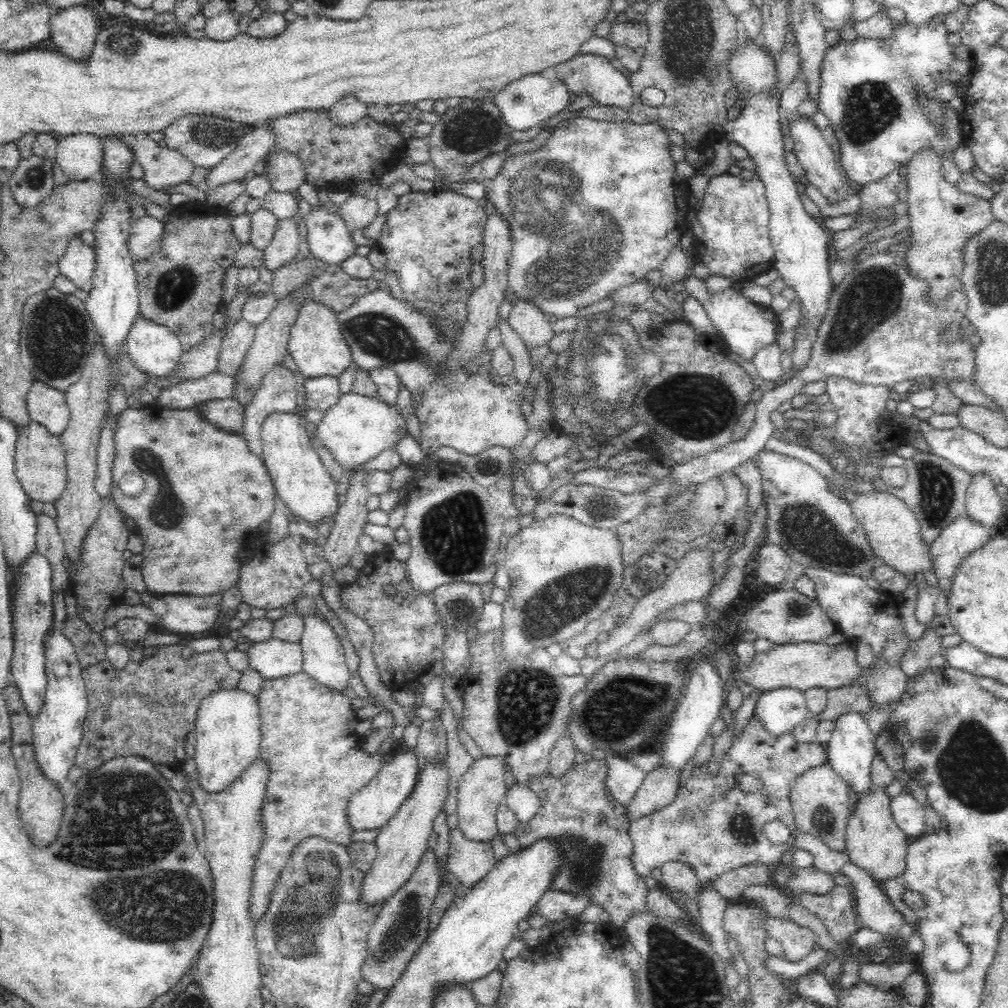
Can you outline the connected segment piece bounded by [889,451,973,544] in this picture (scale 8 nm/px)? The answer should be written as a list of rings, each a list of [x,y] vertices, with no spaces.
[[[918,451],[914,458],[906,459],[903,467],[908,473],[906,484],[898,488],[893,487],[889,493],[903,500],[906,506],[915,512],[924,542],[931,544],[953,520],[965,514],[967,488],[973,478],[932,452],[924,454]]]

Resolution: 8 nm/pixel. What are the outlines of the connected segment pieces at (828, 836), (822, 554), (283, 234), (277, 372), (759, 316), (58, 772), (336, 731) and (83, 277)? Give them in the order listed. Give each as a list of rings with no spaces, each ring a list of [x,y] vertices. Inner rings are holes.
[[[826,760],[796,776],[790,794],[797,829],[823,840],[832,850],[845,850],[845,834],[850,811],[849,786]]]
[[[766,449],[751,460],[761,476],[762,506],[766,511],[764,542],[782,547],[795,566],[821,568],[836,574],[867,578],[874,566],[883,563],[874,554],[866,531],[852,514],[850,503],[830,491],[819,471],[798,458]]]
[[[299,217],[286,218],[278,222],[276,232],[270,245],[263,251],[263,268],[273,273],[276,269],[292,263],[299,254],[301,247],[300,234],[297,230]]]
[[[281,364],[264,375],[263,383],[257,388],[252,402],[246,407],[242,420],[242,436],[250,453],[261,461],[264,458],[261,426],[270,412],[293,412],[297,409],[297,380],[295,372]]]
[[[690,273],[682,280],[682,285],[684,285],[684,290],[688,296],[696,295],[700,299],[708,319],[727,343],[726,349],[746,358],[746,360],[752,360],[756,350],[760,350],[762,346],[768,346],[772,342],[777,342],[776,337],[780,330],[777,326],[779,321],[772,307],[748,301],[732,286],[722,291],[706,294],[704,283],[697,281],[698,278],[699,276]]]
[[[52,629],[45,636],[46,677],[48,680],[46,700],[41,713],[34,722],[32,745],[38,768],[54,785],[62,786],[75,765],[75,758],[83,738],[84,720],[87,716],[88,690],[82,677],[74,645],[60,631]]]
[[[304,672],[266,679],[261,687],[259,713],[261,719],[261,745],[259,757],[268,763],[268,780],[265,796],[260,808],[260,819],[264,825],[264,838],[260,850],[254,854],[252,886],[248,896],[248,911],[256,926],[267,914],[271,894],[276,881],[288,862],[293,848],[309,836],[320,836],[326,840],[348,846],[354,830],[348,823],[346,808],[351,797],[376,776],[389,754],[369,755],[362,749],[355,725],[360,721],[352,703],[344,693],[334,692],[321,686]]]
[[[77,235],[72,238],[64,252],[64,255],[58,260],[59,274],[64,275],[71,280],[78,289],[90,292],[93,287],[93,276],[96,268],[95,250],[87,246]]]

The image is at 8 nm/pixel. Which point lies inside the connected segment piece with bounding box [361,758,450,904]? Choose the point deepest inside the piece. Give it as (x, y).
(401, 842)

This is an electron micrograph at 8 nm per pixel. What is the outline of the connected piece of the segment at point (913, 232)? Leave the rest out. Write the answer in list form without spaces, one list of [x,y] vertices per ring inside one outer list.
[[[924,149],[918,151],[907,164],[908,176],[903,189],[908,195],[907,215],[910,224],[905,239],[908,249],[905,249],[901,261],[910,275],[926,280],[928,290],[924,292],[924,297],[939,308],[950,295],[963,290],[964,246],[995,221],[988,201],[959,192],[942,177],[939,171],[941,162],[942,159],[934,150]]]

